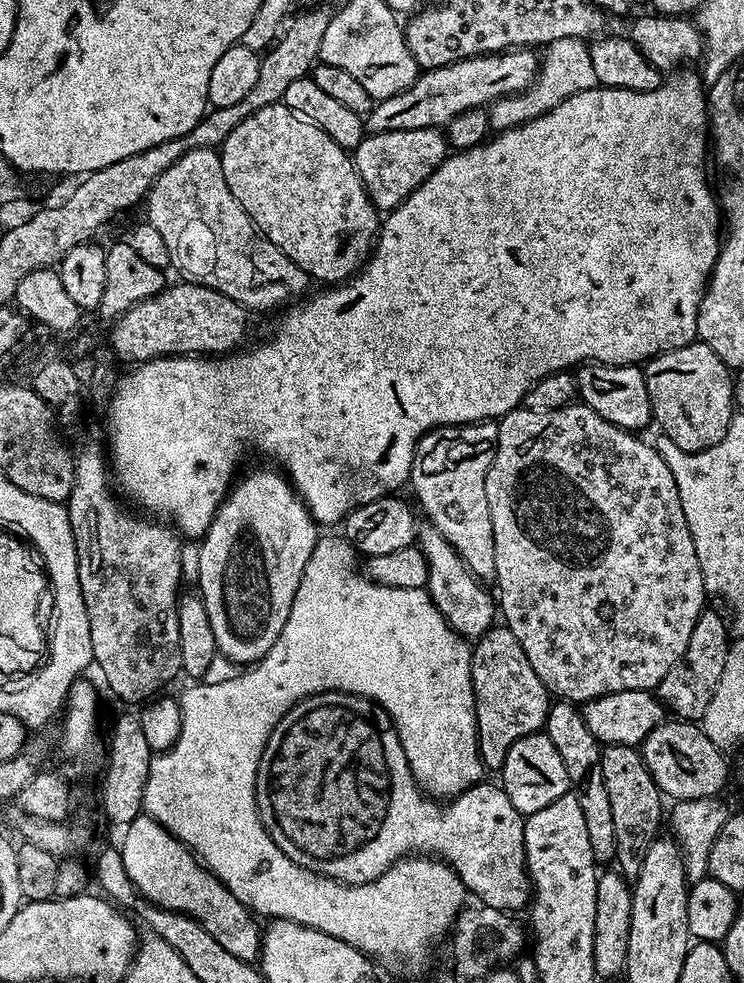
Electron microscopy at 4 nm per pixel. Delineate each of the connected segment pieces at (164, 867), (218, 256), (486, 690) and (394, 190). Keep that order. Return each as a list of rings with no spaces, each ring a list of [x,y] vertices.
[[[141,814],[123,829],[124,841],[118,844],[125,866],[126,874],[134,884],[137,891],[151,904],[165,908],[168,911],[180,912],[184,916],[190,916],[209,932],[215,942],[224,946],[230,954],[244,961],[255,961],[260,955],[260,942],[262,939],[261,925],[256,925],[257,917],[234,894],[230,894],[228,887],[204,867],[191,848],[187,848],[177,836],[172,836],[162,825],[147,814]]]
[[[195,148],[182,154],[182,158],[178,158],[172,166],[162,170],[162,174],[148,191],[147,204],[147,223],[152,224],[154,230],[158,230],[158,234],[162,234],[166,247],[170,249],[171,267],[177,268],[187,283],[201,284],[218,290],[226,294],[226,298],[234,298],[234,302],[253,313],[268,312],[271,308],[283,309],[299,301],[309,291],[309,276],[289,256],[282,254],[282,250],[278,250],[274,242],[267,240],[256,229],[256,223],[248,217],[246,210],[242,210],[238,198],[230,194],[230,186],[226,186],[217,149]]]
[[[493,626],[471,645],[476,741],[485,769],[499,770],[518,738],[541,731],[548,717],[550,693],[534,674],[526,650],[507,626]]]
[[[419,128],[418,130],[390,130],[382,134],[365,135],[363,142],[354,150],[356,173],[364,183],[372,205],[387,214],[398,207],[407,196],[450,154],[448,137],[440,128]]]

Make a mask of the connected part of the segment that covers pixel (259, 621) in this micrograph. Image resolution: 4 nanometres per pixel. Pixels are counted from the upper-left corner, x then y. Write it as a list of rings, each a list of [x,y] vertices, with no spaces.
[[[268,468],[261,472],[248,472],[233,483],[216,517],[199,541],[200,557],[194,560],[200,584],[198,595],[206,606],[206,615],[210,617],[217,653],[223,659],[225,656],[236,664],[244,664],[240,666],[252,666],[263,660],[270,646],[278,642],[278,634],[282,634],[282,626],[286,626],[286,618],[290,618],[294,594],[318,539],[318,525],[300,495],[279,471],[276,472]]]

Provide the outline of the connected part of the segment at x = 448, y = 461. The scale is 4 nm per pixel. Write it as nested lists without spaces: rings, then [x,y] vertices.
[[[481,422],[479,424],[461,424],[459,426],[449,426],[446,428],[433,428],[432,431],[426,433],[425,436],[422,437],[416,443],[416,453],[414,454],[414,462],[412,463],[412,475],[410,477],[410,488],[413,488],[414,491],[416,491],[416,500],[415,503],[418,505],[420,503],[420,508],[422,511],[425,512],[426,515],[428,515],[427,523],[431,525],[431,527],[436,528],[438,530],[438,534],[442,534],[442,538],[446,538],[446,542],[450,542],[450,546],[454,546],[454,550],[460,557],[462,558],[462,562],[476,575],[477,580],[481,582],[492,582],[495,581],[496,578],[496,567],[494,566],[494,522],[490,522],[490,502],[486,502],[486,474],[490,470],[490,466],[494,462],[494,454],[496,453],[496,447],[498,446],[498,430],[500,429],[499,423],[496,422]]]

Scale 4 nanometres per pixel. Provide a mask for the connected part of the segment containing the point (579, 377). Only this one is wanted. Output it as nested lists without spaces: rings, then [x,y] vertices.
[[[585,362],[575,369],[576,390],[579,399],[594,414],[606,418],[619,428],[627,428],[636,434],[647,424],[653,423],[650,390],[646,390],[643,367],[635,364],[598,364]]]

